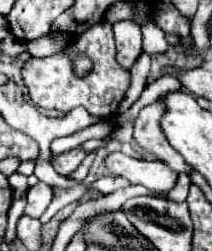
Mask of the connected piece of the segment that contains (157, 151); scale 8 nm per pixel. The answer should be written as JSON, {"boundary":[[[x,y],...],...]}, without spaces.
{"boundary":[[[154,102],[141,109],[134,122],[134,140],[146,152],[150,152],[160,162],[164,162],[170,170],[186,172],[188,164],[184,162],[184,158],[180,158],[180,154],[164,138],[164,132],[158,122],[162,110],[164,106],[160,102]]]}

